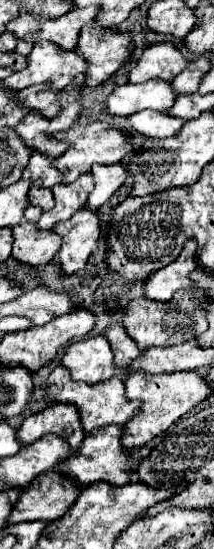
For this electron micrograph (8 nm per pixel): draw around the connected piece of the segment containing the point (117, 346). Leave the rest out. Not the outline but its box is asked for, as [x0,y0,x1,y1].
[105,324,141,374]

